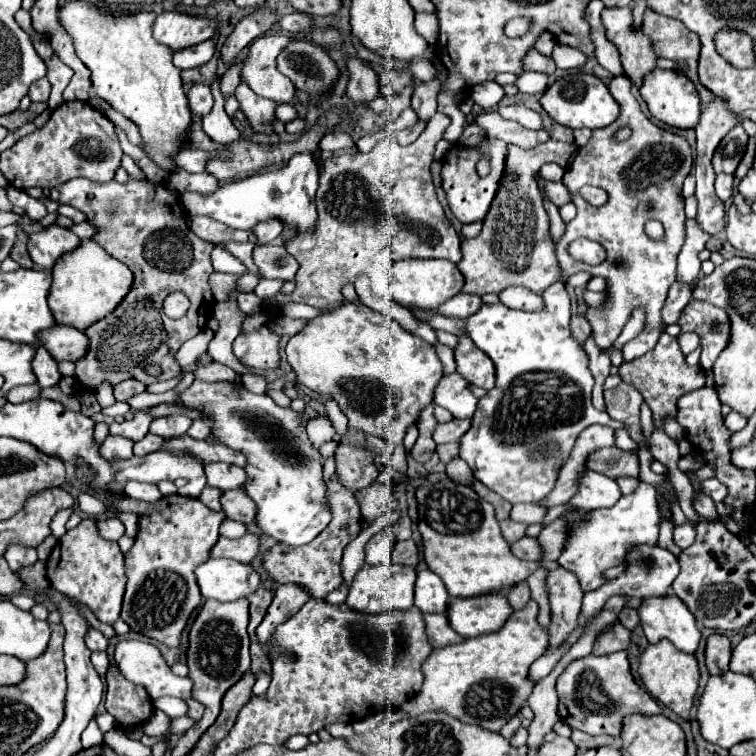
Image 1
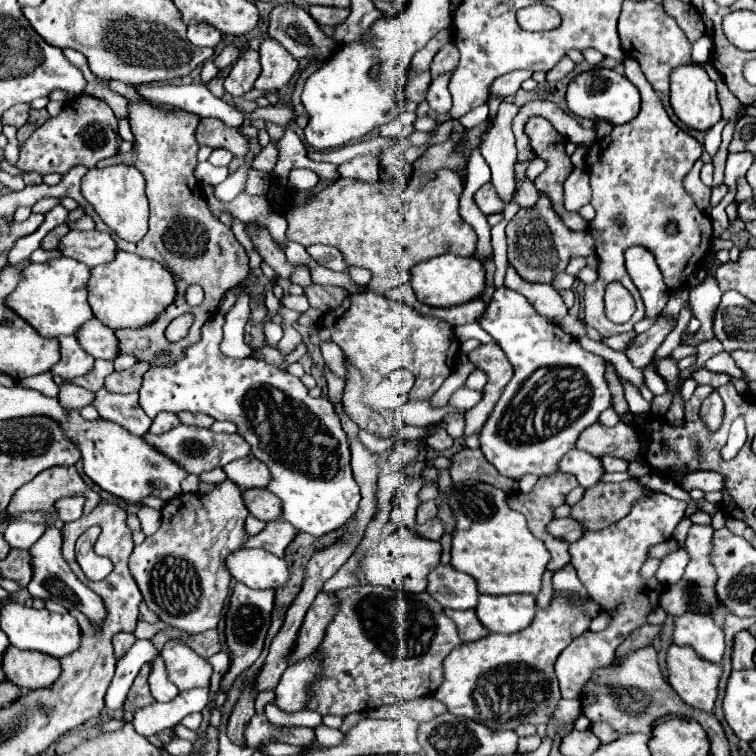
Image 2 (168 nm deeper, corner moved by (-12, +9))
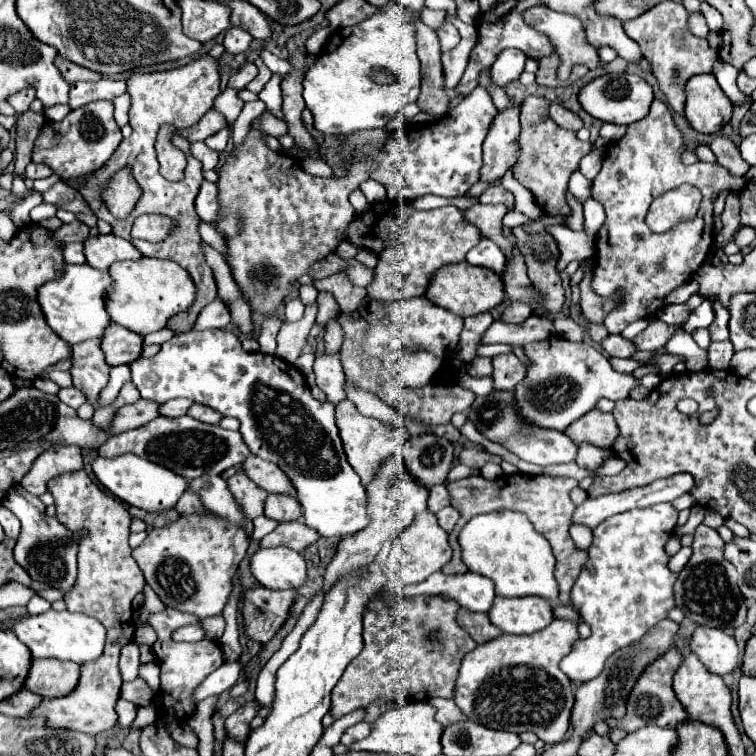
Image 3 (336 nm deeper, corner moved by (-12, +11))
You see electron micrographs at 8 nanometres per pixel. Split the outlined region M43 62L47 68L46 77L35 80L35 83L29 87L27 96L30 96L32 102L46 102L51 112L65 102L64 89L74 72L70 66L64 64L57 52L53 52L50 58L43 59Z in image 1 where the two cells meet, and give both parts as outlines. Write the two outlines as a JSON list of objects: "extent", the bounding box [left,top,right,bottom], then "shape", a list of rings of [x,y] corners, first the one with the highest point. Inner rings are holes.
[{"extent":[43,52,74,112],"shape":[[[53,52],[50,58],[43,59],[43,62],[47,68],[45,78],[51,84],[51,91],[47,103],[49,112],[51,112],[65,102],[63,100],[64,89],[68,86],[74,72],[70,66],[64,64],[57,52]]]},{"extent":[27,77,51,103],"shape":[[[43,77],[43,79],[35,80],[27,92],[27,96],[30,96],[32,102],[46,102],[48,103],[49,94],[51,91],[51,84],[48,79]]]}]

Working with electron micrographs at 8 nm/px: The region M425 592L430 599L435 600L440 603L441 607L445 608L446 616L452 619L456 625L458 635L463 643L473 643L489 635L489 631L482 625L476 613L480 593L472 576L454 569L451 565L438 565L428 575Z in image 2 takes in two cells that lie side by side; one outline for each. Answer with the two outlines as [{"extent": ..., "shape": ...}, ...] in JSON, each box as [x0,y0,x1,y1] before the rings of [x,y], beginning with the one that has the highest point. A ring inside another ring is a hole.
[{"extent":[425,564,480,610],"shape":[[[444,564],[429,573],[425,592],[441,607],[454,610],[476,610],[480,595],[472,576]]]},{"extent":[445,608,489,643],"shape":[[[445,608],[446,616],[456,625],[458,635],[463,643],[473,643],[489,635],[489,631],[480,622],[474,609],[454,610]]]}]

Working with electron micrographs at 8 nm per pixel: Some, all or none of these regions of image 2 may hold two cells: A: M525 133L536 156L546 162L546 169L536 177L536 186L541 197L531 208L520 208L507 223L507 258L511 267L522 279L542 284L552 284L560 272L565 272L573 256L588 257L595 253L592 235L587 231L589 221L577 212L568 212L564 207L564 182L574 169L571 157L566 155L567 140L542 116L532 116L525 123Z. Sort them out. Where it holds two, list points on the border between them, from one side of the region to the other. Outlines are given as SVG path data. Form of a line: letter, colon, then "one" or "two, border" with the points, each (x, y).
A: two, border (541, 194), (544, 193), (549, 198), (551, 207), (569, 228), (586, 230)

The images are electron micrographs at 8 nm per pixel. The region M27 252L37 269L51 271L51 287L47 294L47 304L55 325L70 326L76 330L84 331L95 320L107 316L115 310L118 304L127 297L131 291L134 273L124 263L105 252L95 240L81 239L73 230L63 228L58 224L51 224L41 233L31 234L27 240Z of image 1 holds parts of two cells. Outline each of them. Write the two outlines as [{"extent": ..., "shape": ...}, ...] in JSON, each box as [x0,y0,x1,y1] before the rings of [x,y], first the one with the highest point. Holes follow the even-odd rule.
[{"extent":[27,223,81,271],"shape":[[[54,223],[45,227],[41,233],[34,233],[29,236],[27,240],[27,252],[37,269],[51,271],[51,268],[55,267],[63,255],[75,251],[75,248],[79,247],[80,244],[81,238],[76,236],[73,230],[63,228]]]},{"extent":[47,239,134,331],"shape":[[[81,239],[75,251],[63,255],[51,268],[51,287],[47,304],[55,325],[70,326],[84,331],[95,320],[107,316],[131,291],[134,273],[124,263],[105,252],[95,240]]]}]

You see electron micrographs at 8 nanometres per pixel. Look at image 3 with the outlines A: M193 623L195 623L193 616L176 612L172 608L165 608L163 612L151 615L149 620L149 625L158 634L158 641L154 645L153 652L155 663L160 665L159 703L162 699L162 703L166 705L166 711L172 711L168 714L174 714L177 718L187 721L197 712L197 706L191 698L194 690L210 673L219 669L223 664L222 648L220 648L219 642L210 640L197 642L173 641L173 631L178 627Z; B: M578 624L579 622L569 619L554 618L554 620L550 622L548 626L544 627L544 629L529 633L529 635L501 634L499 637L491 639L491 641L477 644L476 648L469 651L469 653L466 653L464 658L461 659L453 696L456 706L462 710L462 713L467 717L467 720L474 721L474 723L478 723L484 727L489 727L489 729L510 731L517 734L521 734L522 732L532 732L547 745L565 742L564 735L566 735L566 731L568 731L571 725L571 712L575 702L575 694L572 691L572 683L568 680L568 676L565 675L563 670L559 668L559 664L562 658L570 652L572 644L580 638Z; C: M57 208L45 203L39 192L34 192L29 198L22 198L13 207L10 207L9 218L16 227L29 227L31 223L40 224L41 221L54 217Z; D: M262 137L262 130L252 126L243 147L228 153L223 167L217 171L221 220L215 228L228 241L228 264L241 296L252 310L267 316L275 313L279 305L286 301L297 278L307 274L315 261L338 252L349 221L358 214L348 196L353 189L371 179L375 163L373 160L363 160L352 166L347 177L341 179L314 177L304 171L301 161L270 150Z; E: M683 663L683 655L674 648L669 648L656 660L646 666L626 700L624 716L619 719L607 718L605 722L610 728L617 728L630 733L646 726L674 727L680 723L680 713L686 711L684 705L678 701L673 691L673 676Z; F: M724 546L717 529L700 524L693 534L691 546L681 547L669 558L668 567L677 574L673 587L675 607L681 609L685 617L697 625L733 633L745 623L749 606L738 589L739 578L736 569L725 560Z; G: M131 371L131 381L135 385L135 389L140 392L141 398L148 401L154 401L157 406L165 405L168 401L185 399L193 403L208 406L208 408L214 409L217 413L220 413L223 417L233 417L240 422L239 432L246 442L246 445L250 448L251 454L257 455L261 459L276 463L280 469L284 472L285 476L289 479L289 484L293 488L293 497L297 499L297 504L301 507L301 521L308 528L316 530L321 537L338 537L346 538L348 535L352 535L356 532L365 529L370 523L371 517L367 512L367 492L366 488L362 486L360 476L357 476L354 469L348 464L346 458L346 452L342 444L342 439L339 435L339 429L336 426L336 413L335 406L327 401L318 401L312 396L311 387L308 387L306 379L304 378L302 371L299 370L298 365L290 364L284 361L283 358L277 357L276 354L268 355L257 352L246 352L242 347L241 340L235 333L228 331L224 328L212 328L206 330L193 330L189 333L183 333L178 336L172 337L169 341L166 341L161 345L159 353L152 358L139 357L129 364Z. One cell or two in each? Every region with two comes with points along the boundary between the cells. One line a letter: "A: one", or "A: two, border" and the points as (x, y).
A: one
B: one
C: two, border (42, 202), (29, 212), (28, 218), (32, 222)
D: one
E: one
F: two, border (691, 546), (690, 550), (692, 552), (679, 571), (679, 574)
G: one

